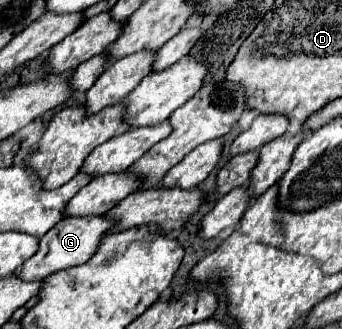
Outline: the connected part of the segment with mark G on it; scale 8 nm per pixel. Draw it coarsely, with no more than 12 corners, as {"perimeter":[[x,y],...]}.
{"perimeter":[[107,216],[63,218],[21,266],[45,280],[85,264],[117,224]]}

